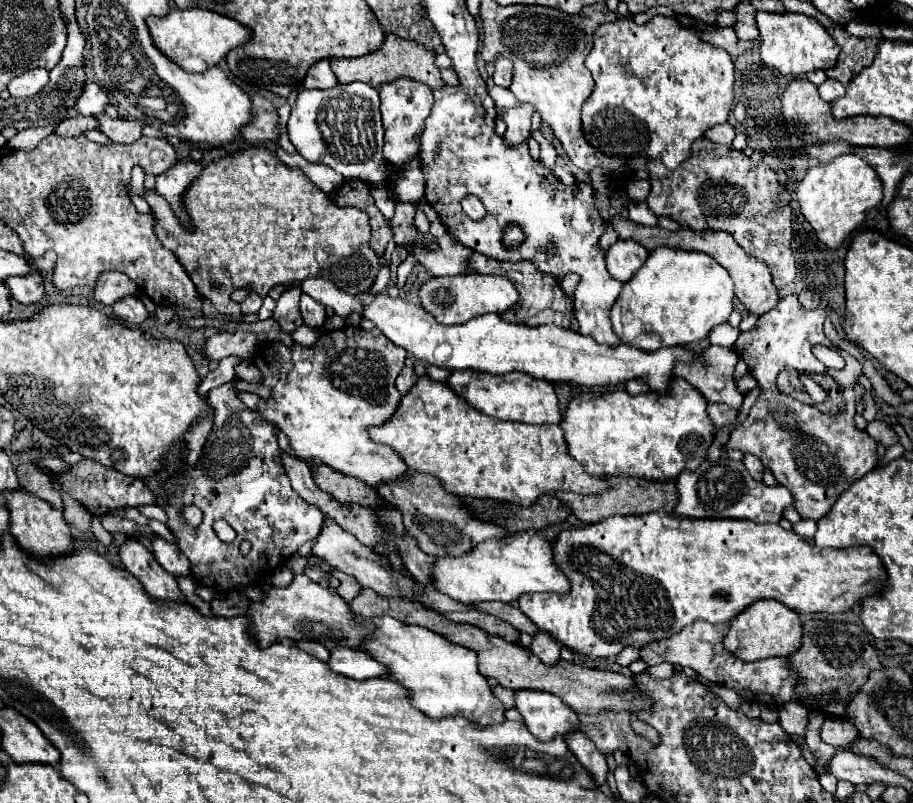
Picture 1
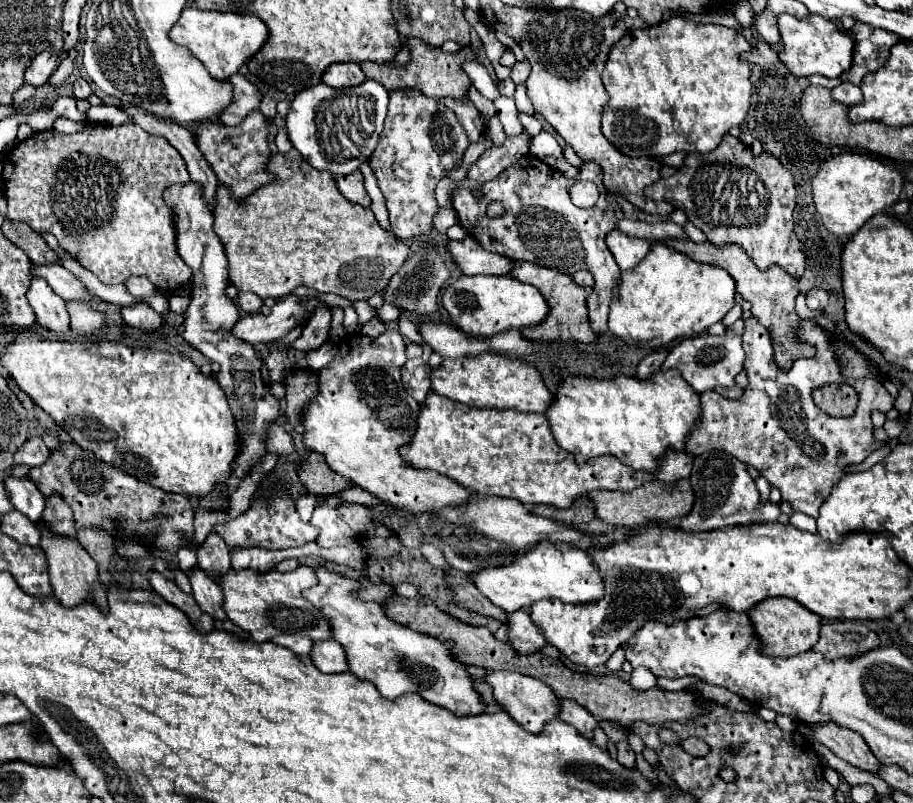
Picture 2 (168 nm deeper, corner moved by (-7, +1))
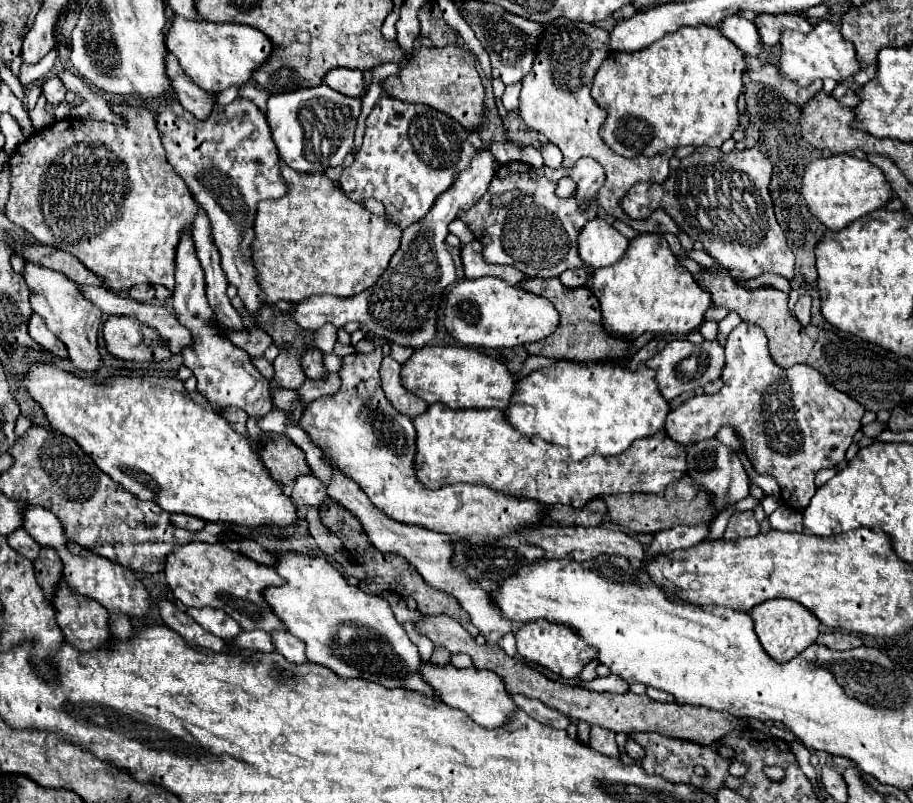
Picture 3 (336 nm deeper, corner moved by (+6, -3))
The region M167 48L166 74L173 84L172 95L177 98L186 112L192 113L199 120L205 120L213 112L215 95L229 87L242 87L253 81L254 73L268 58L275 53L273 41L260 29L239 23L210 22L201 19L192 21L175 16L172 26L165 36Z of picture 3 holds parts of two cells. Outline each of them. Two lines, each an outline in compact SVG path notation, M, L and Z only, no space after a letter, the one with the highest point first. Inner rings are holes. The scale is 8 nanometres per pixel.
M175 16L172 26L165 36L167 52L178 58L182 70L198 88L215 95L229 87L242 87L253 81L254 73L268 58L275 53L273 41L260 29L239 23L210 22L201 19L192 21L184 17Z
M167 52L166 74L169 74L171 78L172 95L177 98L179 105L182 105L186 112L192 113L197 119L207 119L216 104L215 93L198 88L182 70L178 58L169 52Z

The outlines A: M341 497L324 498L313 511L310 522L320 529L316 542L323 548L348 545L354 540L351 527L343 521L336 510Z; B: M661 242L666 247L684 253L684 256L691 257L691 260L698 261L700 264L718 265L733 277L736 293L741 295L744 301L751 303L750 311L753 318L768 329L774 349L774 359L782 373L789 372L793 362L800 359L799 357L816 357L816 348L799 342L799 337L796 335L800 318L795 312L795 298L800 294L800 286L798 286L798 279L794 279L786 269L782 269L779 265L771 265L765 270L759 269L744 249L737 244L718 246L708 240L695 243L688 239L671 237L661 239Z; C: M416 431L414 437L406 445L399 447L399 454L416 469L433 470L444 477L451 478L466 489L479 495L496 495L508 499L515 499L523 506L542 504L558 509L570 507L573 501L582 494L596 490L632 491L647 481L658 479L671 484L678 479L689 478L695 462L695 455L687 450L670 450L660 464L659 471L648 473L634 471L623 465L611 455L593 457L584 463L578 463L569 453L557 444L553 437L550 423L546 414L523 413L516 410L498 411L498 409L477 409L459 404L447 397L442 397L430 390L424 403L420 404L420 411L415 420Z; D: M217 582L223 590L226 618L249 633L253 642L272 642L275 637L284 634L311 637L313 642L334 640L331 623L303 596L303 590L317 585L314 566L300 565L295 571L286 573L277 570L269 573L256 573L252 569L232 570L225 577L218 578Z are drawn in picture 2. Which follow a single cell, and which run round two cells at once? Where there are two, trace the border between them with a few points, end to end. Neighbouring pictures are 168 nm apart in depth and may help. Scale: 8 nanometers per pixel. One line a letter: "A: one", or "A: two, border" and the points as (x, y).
A: one
B: one
C: one
D: one

